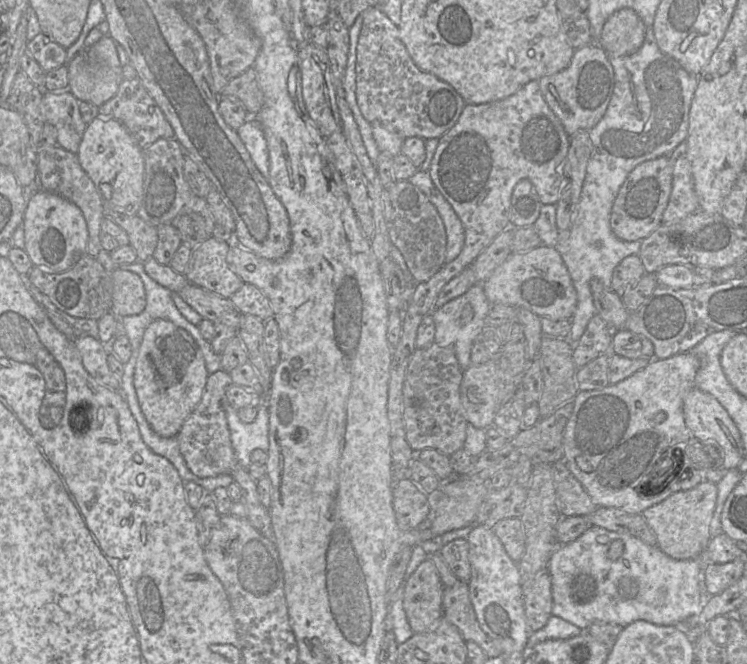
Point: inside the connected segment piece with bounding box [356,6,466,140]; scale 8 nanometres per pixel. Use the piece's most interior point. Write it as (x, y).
(390, 88)

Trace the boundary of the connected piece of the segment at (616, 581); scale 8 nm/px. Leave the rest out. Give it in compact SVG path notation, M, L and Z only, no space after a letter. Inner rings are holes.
M592 525L575 541L559 545L550 556L547 571L552 584L552 615L583 631L593 623L613 623L625 627L637 620L656 625L680 625L698 614L707 599L703 590L703 568L706 563L706 554L696 559L673 559L658 546L651 546L633 535ZM614 540L622 541L624 548L619 558L611 560L608 551Z

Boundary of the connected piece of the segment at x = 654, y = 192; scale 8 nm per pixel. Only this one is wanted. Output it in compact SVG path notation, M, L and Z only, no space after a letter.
M669 156L645 161L627 176L614 200L610 227L613 234L623 241L642 241L661 223L672 189L672 166Z

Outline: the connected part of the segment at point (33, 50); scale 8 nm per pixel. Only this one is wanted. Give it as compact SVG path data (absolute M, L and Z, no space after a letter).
M42 32L27 42L26 51L38 62L44 72L66 65L66 49Z

